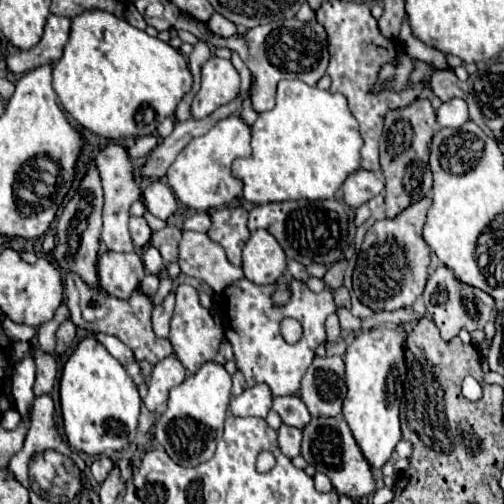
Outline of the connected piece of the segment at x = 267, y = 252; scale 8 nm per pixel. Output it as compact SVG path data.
M264 229L252 233L244 247L244 277L256 285L268 285L284 275L284 269L286 255L276 239Z

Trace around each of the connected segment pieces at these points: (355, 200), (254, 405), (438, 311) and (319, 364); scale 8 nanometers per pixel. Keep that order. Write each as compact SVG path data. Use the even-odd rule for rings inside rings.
M356 169L354 173L350 173L342 185L344 201L352 209L364 205L366 201L370 201L372 197L382 193L382 189L384 189L384 183L380 181L380 177L372 171L364 171L364 169Z
M256 385L242 395L232 397L230 413L236 417L266 417L272 407L272 393L268 385Z
M438 265L430 273L430 279L424 289L424 303L426 303L428 315L440 329L440 335L444 341L450 341L452 337L456 337L460 329L468 329L468 331L484 329L484 325L492 319L492 313L494 313L494 299L488 293L472 285L460 283L460 279L456 279L456 275L452 275L452 271L448 271L448 267L444 265Z
M338 355L314 357L312 365L302 377L300 399L306 403L312 417L340 415L346 397L344 361Z

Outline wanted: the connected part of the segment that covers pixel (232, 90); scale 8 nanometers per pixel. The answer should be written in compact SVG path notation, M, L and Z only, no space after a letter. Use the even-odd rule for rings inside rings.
M210 57L202 67L202 87L192 101L192 117L202 119L220 105L236 99L240 91L240 75L228 59Z

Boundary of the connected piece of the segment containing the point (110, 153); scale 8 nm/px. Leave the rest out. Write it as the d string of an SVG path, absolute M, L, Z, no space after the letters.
M110 141L102 147L102 151L96 155L96 165L98 165L102 187L104 187L104 215L102 215L104 225L102 225L100 239L110 251L130 253L130 251L134 251L134 243L132 243L132 237L128 231L130 207L134 201L138 201L142 197L140 183L136 181L136 169L128 157L128 149L124 145L120 145L118 141Z

